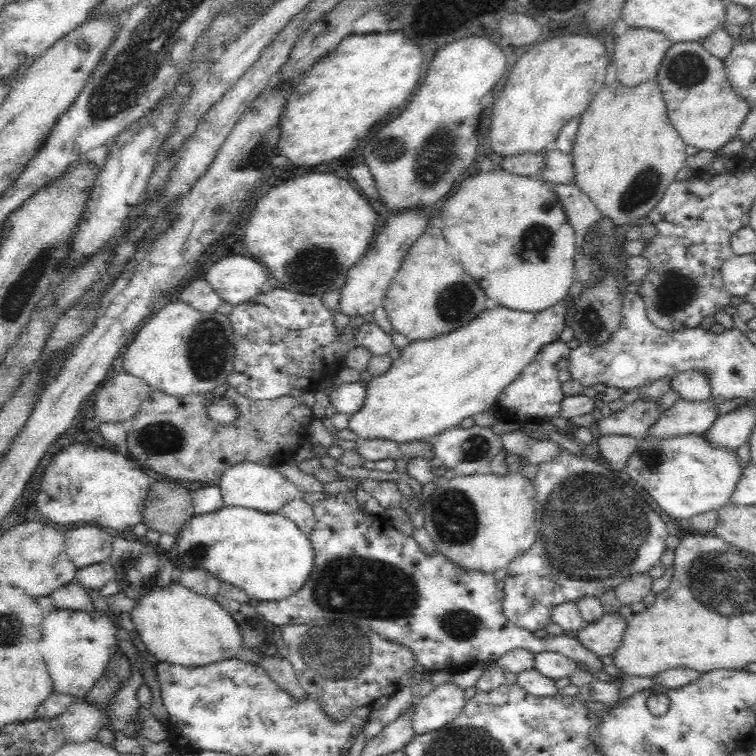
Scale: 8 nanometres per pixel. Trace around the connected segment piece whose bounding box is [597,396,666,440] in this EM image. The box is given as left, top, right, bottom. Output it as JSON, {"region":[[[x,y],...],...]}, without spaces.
{"region":[[[639,398],[631,404],[626,404],[623,410],[602,418],[597,423],[598,435],[620,434],[642,440],[648,433],[648,428],[664,414],[658,406],[658,398]]]}

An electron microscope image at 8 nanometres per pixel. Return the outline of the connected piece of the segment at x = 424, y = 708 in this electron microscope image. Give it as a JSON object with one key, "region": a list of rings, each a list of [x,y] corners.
{"region":[[[448,681],[432,687],[431,692],[418,699],[411,716],[416,735],[432,732],[456,718],[465,705],[465,690]]]}

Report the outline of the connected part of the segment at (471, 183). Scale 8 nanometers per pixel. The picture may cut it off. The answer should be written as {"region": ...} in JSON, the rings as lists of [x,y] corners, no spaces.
{"region":[[[501,167],[485,173],[479,172],[460,180],[460,186],[456,188],[455,193],[445,202],[441,210],[440,219],[437,221],[441,227],[447,243],[452,252],[458,252],[458,260],[464,264],[464,270],[472,276],[480,288],[485,292],[491,304],[497,303],[512,310],[522,312],[540,312],[546,310],[549,306],[554,306],[560,300],[563,300],[574,284],[576,274],[574,270],[574,252],[576,252],[576,234],[573,226],[566,218],[563,206],[553,191],[549,182],[541,179],[539,175],[520,176],[508,170],[502,170]]]}

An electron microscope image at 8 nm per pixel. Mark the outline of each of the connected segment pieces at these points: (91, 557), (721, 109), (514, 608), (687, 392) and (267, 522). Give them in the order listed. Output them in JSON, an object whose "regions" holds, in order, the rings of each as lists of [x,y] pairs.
{"regions":[[[[82,525],[68,529],[65,535],[65,554],[81,569],[109,560],[112,553],[112,538],[97,525]]],[[[701,42],[672,43],[655,78],[662,89],[674,130],[686,145],[699,150],[714,152],[733,140],[753,105],[735,93],[728,81],[723,60],[710,54]]],[[[568,451],[562,452],[552,461],[538,465],[537,476],[533,479],[536,497],[541,502],[539,515],[536,518],[538,529],[533,546],[523,554],[516,556],[507,567],[507,574],[501,582],[501,595],[503,599],[503,613],[509,622],[514,623],[520,628],[535,632],[538,629],[544,629],[551,622],[551,610],[565,602],[577,601],[583,596],[592,595],[600,598],[604,592],[615,589],[628,575],[636,573],[648,573],[650,569],[660,564],[662,554],[667,550],[666,537],[669,535],[666,525],[660,516],[660,506],[658,503],[634,480],[628,476],[625,470],[614,471],[610,466],[600,458],[592,460],[584,454],[578,458]]],[[[688,370],[676,374],[669,382],[669,388],[678,392],[688,402],[710,399],[709,378],[701,370]]],[[[226,505],[213,513],[192,516],[176,536],[175,548],[170,547],[166,555],[176,561],[178,568],[203,568],[259,601],[288,598],[300,590],[315,558],[309,535],[280,512],[263,513]]]]}

